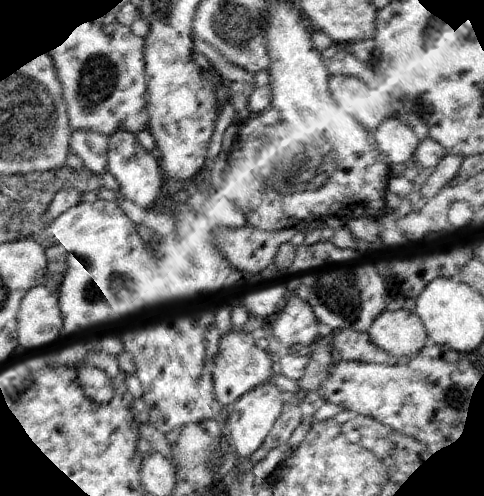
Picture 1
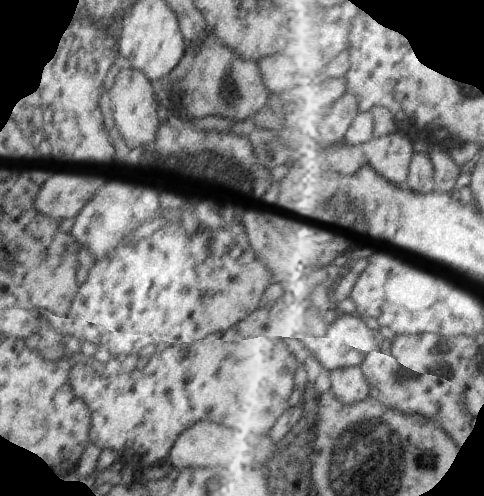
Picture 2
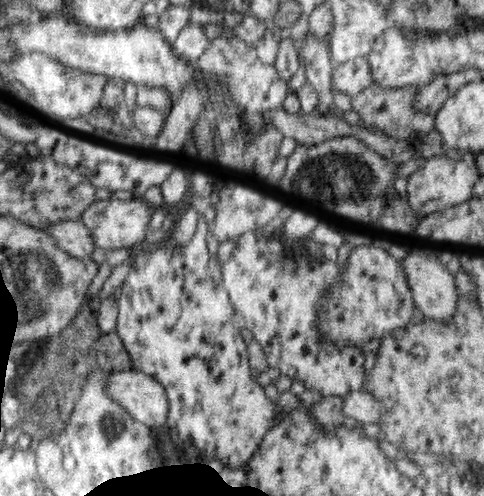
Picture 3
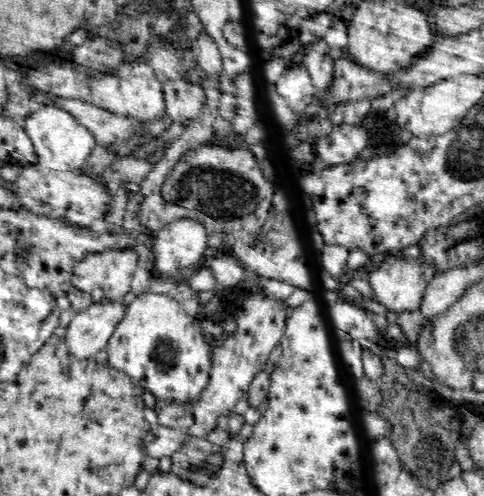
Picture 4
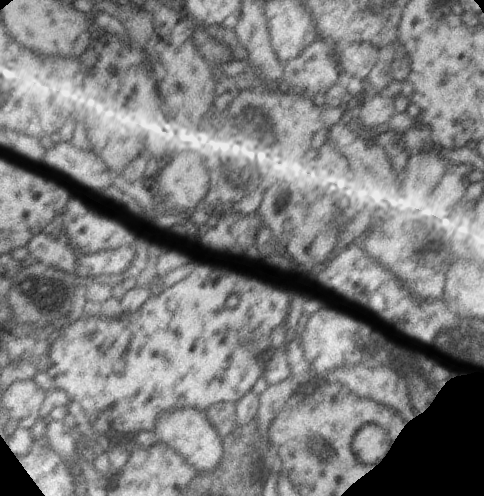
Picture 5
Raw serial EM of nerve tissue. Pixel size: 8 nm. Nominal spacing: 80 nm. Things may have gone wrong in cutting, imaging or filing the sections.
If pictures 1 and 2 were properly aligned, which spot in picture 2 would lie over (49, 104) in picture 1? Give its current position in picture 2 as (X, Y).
(379, 423)

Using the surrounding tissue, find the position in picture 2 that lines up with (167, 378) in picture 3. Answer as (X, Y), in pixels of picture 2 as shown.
(203, 421)

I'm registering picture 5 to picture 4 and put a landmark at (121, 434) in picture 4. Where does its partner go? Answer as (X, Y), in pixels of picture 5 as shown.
(19, 209)

